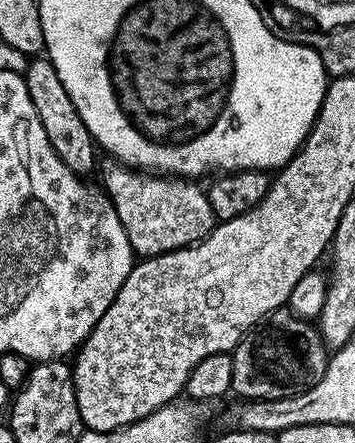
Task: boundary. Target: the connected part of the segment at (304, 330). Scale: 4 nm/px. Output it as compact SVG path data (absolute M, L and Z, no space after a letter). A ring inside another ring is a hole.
M280 309L255 324L230 356L233 361L231 391L239 394L240 400L250 401L289 397L317 385L327 368L329 351L308 320L294 318L290 310Z

